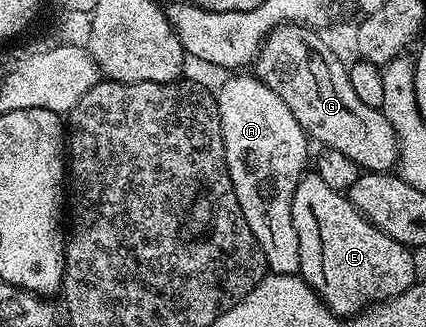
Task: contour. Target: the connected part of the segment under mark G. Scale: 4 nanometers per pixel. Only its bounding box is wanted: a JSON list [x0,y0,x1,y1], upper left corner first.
[253,24,398,172]

